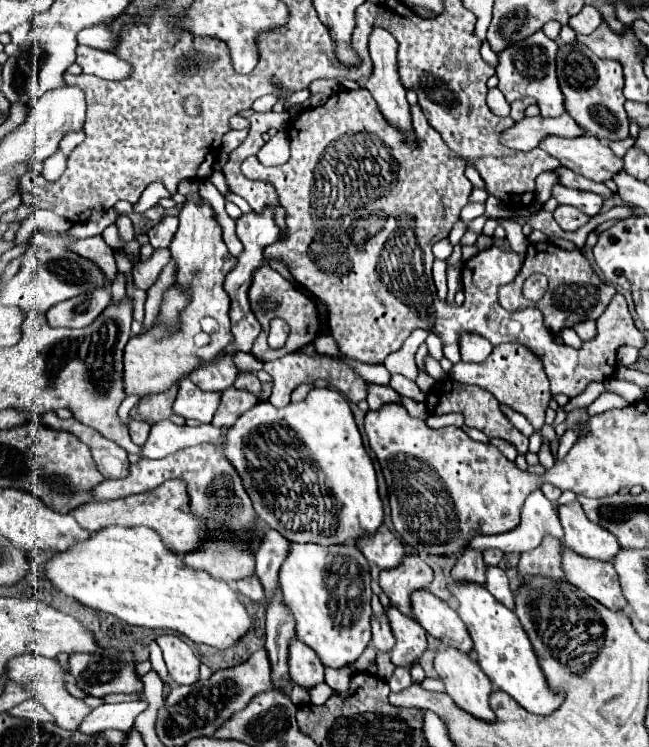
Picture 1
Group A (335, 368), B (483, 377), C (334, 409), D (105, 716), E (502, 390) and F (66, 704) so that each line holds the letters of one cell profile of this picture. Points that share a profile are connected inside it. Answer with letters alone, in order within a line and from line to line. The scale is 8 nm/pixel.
A
B E
C
D
F

